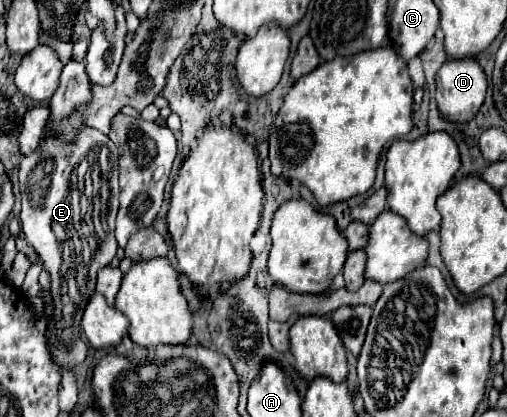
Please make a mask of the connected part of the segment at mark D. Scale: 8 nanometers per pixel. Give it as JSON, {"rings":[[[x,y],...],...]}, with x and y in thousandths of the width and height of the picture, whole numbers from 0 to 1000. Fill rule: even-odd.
{"rings":[[[915,139],[915,144],[880,144],[872,153],[872,168],[864,168],[864,187],[860,187],[860,249],[868,264],[868,278],[876,288],[888,293],[923,293],[931,288],[951,245],[955,245],[955,225],[959,225],[959,177],[951,168],[951,158],[935,144],[935,139]]]}

